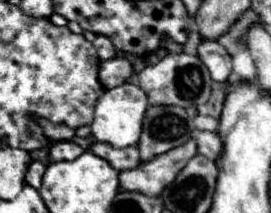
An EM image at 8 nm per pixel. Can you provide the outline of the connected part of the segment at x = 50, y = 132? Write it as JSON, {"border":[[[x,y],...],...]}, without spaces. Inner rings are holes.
{"border":[[[38,119],[38,123],[42,125],[44,135],[50,141],[70,141],[70,139],[74,139],[74,129],[70,129],[66,125],[54,125],[54,123],[46,121],[46,119]]]}

